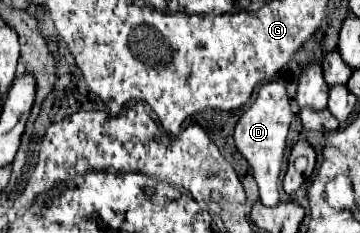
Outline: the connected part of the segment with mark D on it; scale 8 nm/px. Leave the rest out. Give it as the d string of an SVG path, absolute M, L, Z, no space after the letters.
M269 81L259 89L253 105L239 117L239 121L235 125L235 145L237 145L239 153L251 165L253 177L259 185L261 203L267 207L273 207L279 203L279 173L281 173L281 165L283 165L285 139L287 139L291 119L293 119L293 113L289 107L289 97L287 97L285 85L281 81Z

